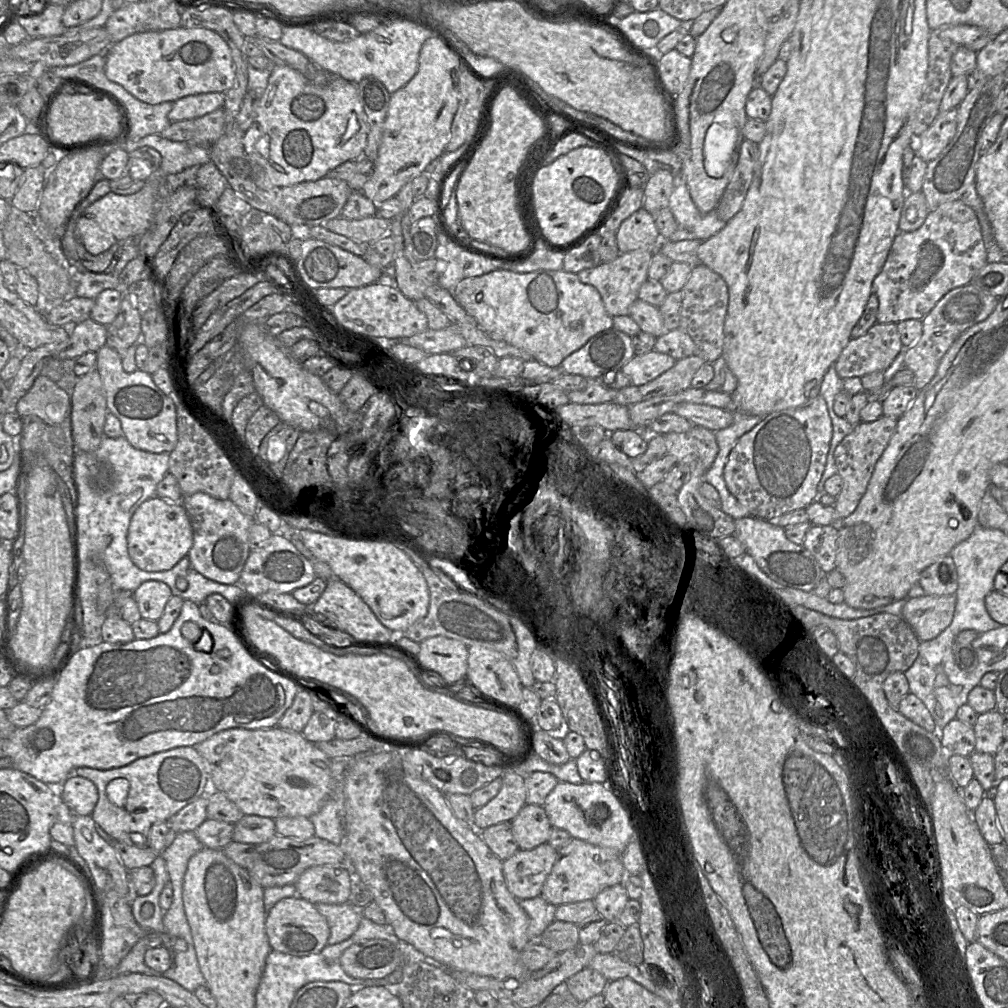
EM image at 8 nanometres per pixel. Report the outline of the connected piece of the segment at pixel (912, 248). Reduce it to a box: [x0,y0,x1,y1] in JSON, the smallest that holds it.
[872,199,988,322]

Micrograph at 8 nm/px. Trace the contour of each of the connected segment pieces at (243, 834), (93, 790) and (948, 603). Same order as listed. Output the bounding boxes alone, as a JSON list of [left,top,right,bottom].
[[233,815,276,844],[56,773,99,815],[901,594,955,642]]

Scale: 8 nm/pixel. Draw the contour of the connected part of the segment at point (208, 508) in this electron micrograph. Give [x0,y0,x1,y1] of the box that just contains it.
[182,492,254,584]

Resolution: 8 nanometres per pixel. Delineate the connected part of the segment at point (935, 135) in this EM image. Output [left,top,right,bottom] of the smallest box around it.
[912,107,957,163]

